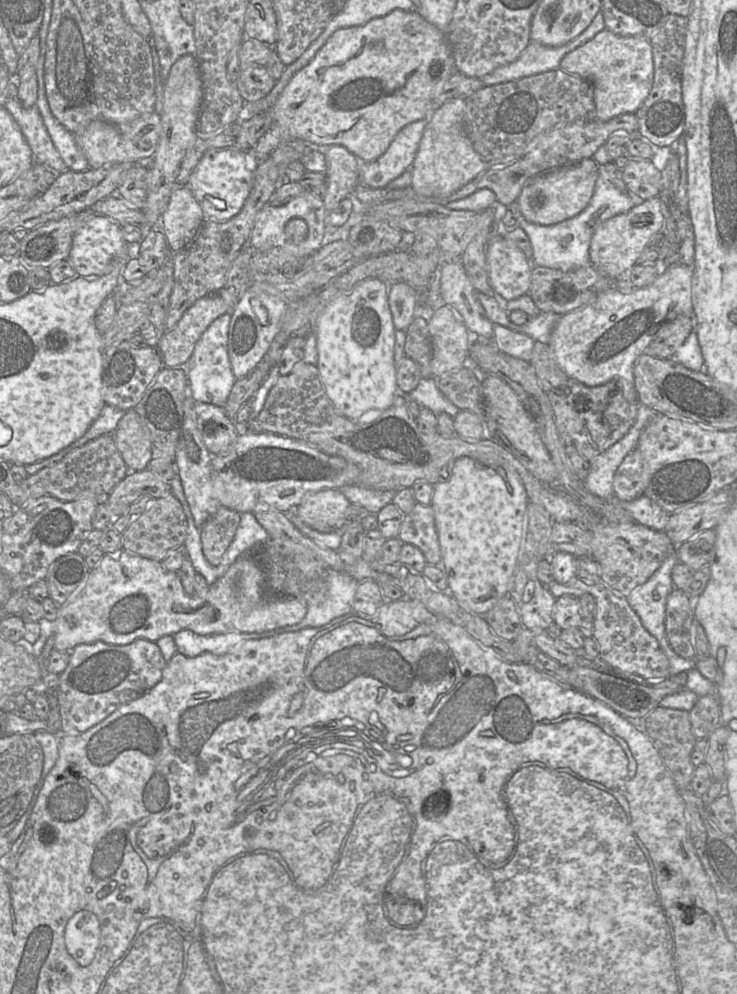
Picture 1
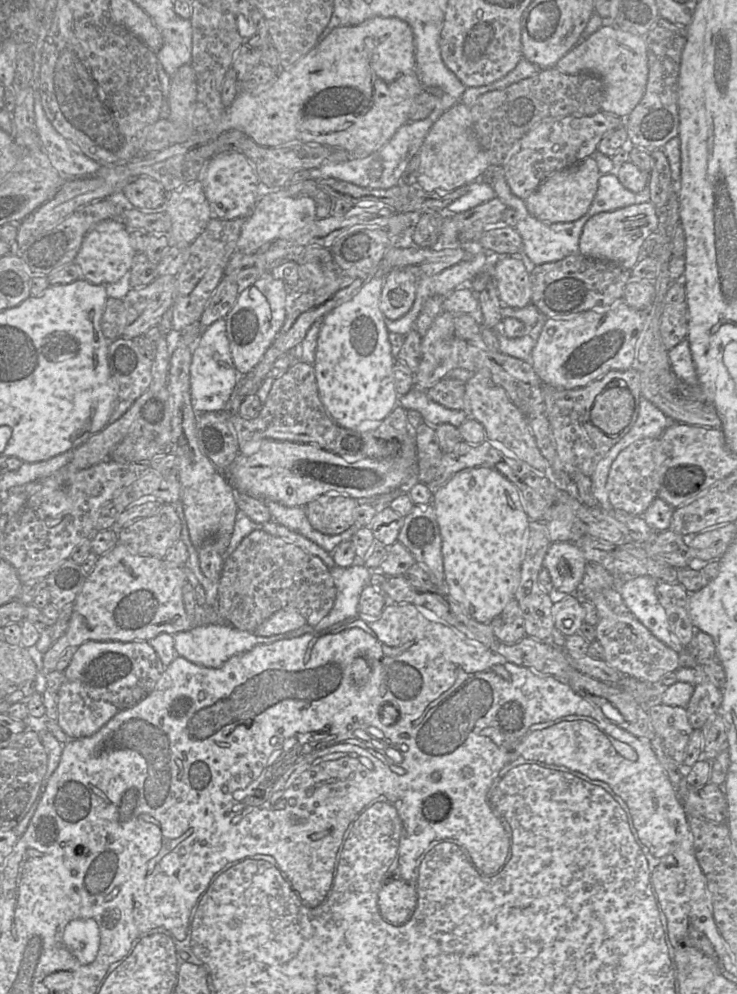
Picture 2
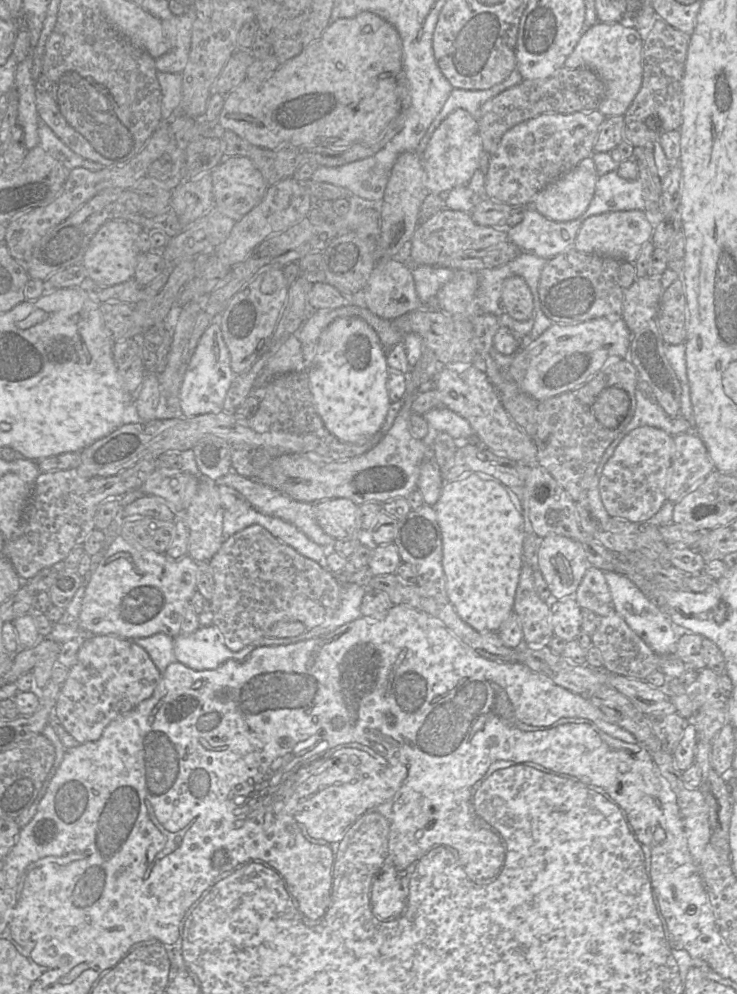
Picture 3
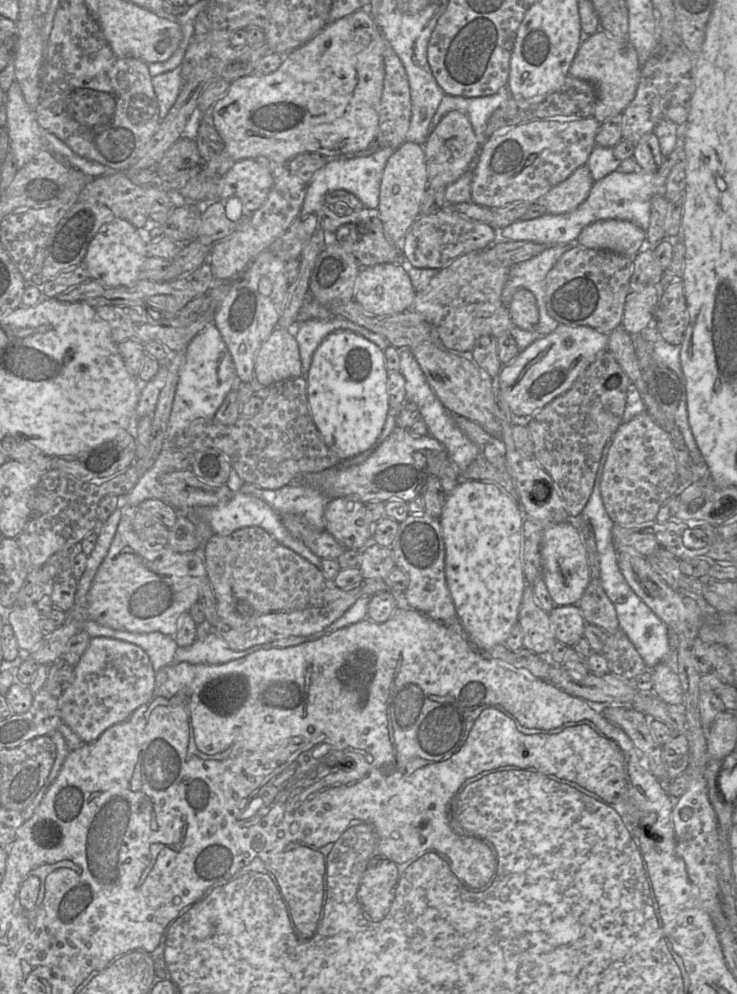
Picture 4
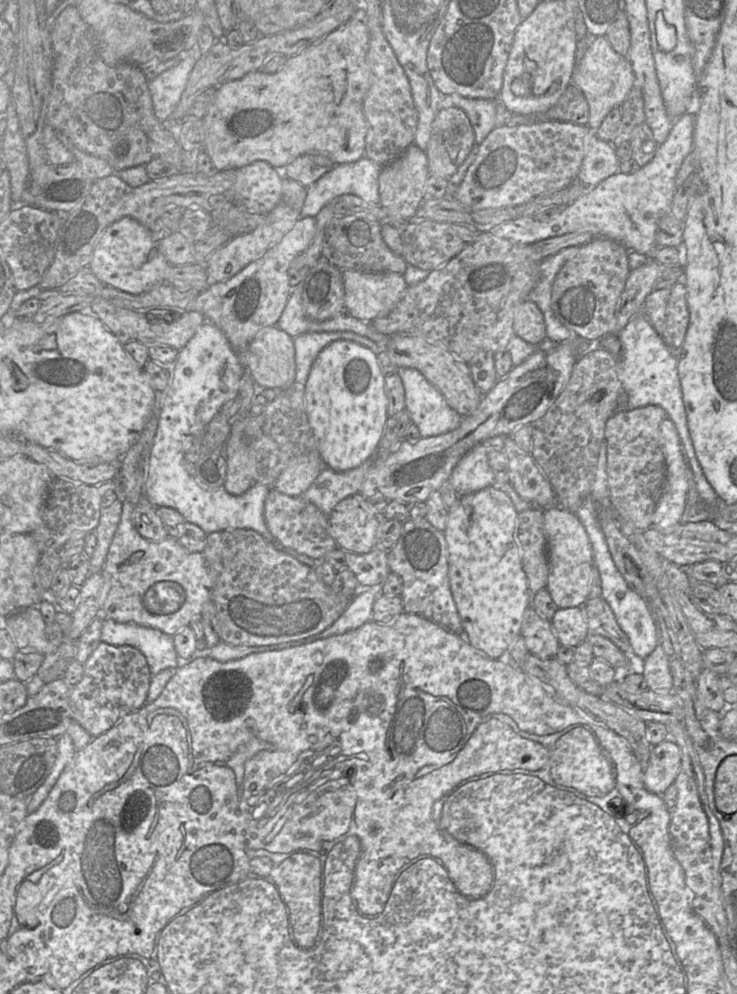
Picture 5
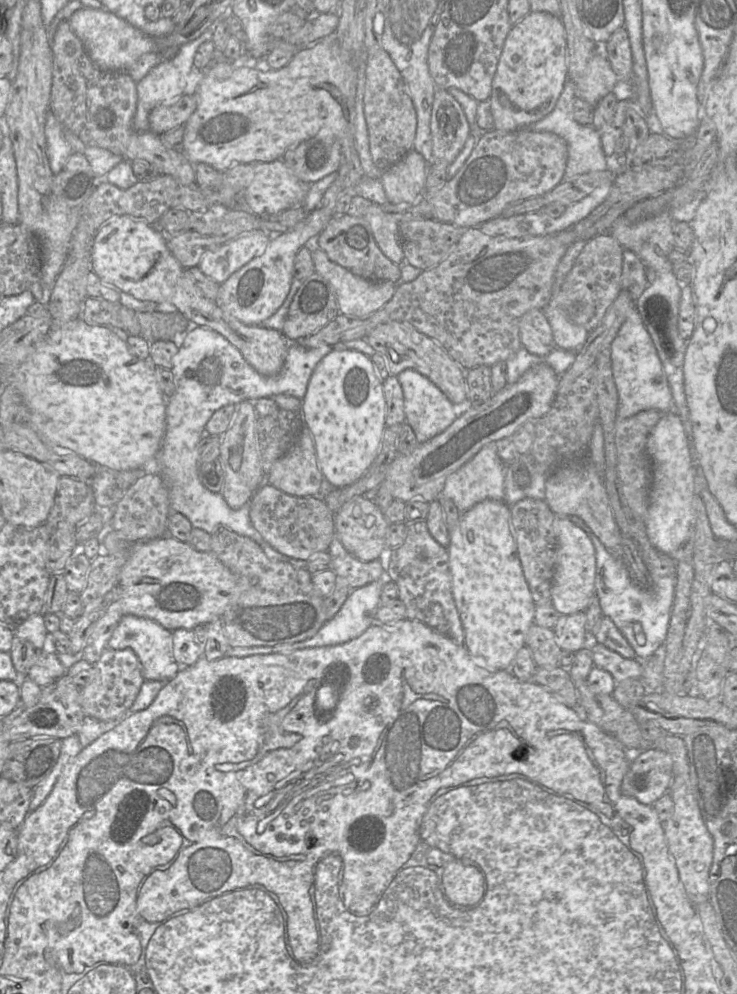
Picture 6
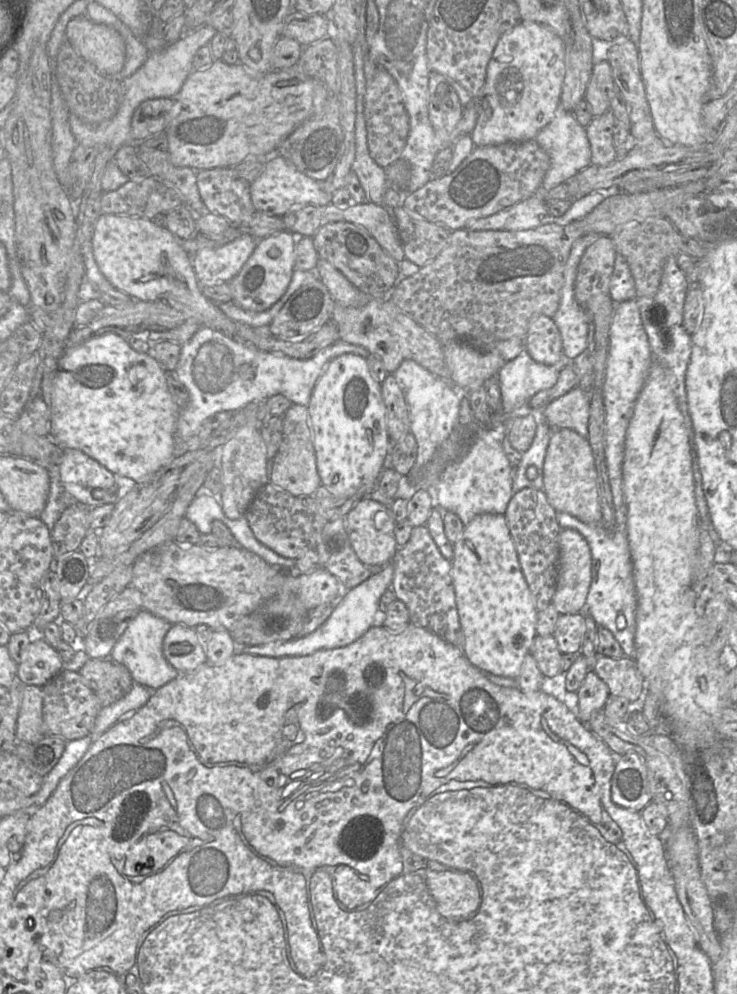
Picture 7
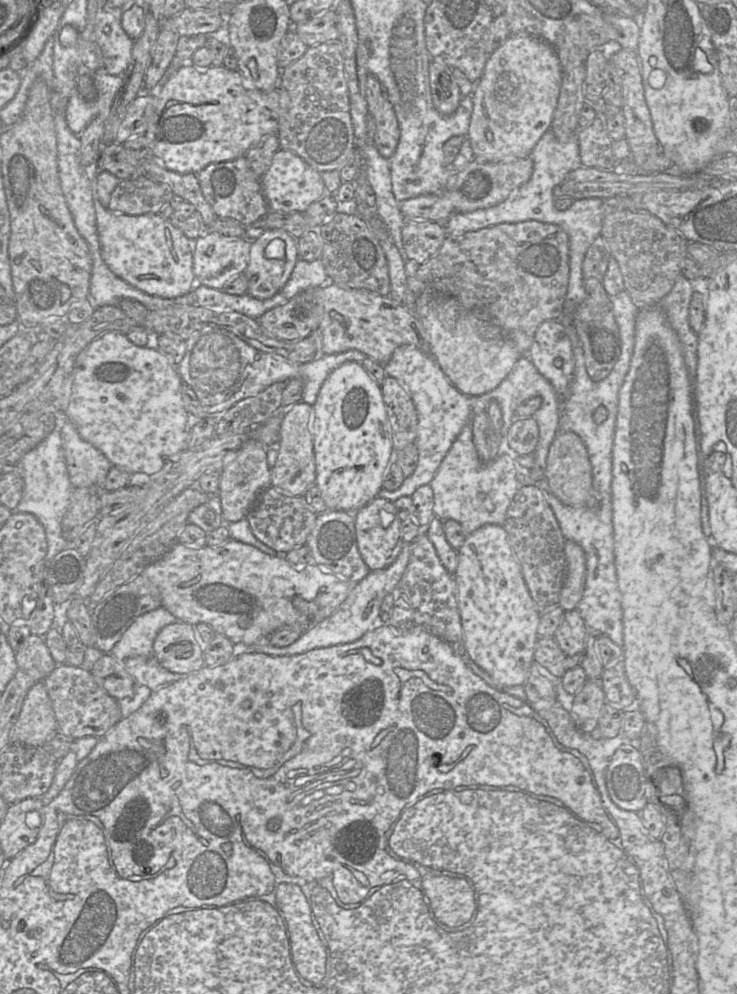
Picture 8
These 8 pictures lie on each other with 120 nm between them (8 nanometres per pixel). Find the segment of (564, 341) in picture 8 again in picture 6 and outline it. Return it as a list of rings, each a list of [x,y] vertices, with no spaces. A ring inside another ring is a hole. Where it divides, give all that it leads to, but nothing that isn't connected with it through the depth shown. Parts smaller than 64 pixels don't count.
[[[543,309],[527,311],[520,319],[519,330],[522,346],[534,355],[546,356],[556,347]]]

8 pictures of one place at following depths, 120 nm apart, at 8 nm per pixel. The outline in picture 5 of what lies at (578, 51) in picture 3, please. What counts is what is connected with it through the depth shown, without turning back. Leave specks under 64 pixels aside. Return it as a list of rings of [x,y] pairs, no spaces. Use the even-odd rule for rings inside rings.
[[[605,36],[591,37],[591,42],[583,57],[577,62],[571,81],[584,94],[588,104],[588,127],[595,131],[606,115],[625,100],[635,85],[635,76],[626,56],[618,54]]]

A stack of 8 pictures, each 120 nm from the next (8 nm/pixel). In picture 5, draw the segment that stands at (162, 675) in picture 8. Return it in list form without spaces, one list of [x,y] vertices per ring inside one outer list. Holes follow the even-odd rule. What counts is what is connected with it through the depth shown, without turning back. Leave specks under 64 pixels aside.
[[[104,619],[101,641],[137,648],[145,656],[152,676],[167,668],[176,669],[183,663],[175,651],[173,637],[155,628]]]

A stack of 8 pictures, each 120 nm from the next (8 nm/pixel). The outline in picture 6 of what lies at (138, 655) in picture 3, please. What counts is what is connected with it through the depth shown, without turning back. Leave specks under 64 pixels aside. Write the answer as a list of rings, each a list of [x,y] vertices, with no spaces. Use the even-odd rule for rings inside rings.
[[[107,647],[93,664],[91,680],[80,689],[80,704],[85,716],[100,721],[118,718],[133,705],[144,681],[141,663],[132,649],[114,650]]]

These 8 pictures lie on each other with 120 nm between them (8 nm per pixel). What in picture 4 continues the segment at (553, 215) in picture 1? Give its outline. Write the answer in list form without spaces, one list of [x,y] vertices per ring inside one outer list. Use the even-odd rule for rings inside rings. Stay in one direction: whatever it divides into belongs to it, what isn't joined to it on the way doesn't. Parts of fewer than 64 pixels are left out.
[[[585,164],[549,190],[537,203],[545,207],[548,214],[559,215],[571,212],[585,201],[593,184],[590,170]]]

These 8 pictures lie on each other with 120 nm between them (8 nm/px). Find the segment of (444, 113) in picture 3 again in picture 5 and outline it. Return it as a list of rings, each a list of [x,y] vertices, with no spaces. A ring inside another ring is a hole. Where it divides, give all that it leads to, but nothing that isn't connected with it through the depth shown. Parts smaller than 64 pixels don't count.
[[[459,94],[442,95],[438,109],[457,107],[462,109],[473,128],[474,145],[479,146],[496,126],[496,100],[473,99]]]

